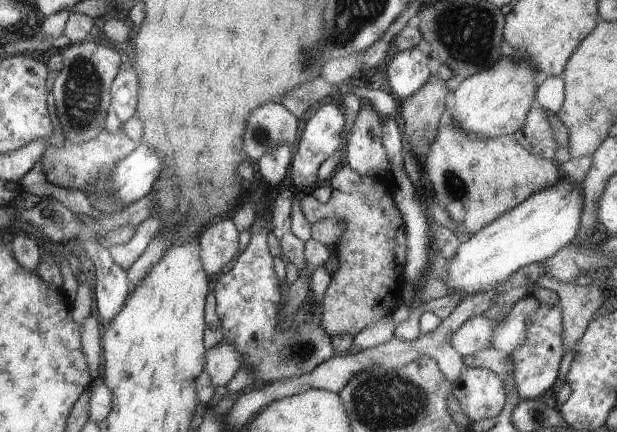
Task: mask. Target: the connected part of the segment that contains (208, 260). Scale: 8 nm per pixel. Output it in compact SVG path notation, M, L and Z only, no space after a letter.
M225 219L212 224L197 238L200 245L201 260L210 276L222 274L222 268L233 262L240 254L239 232L232 219Z

